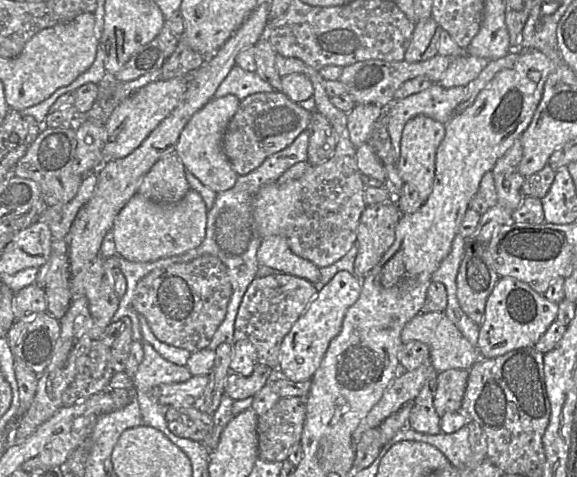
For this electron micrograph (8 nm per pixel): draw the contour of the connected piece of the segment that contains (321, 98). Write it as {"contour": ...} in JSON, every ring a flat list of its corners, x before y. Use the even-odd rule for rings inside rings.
{"contour":[[278,54,276,68,281,77,301,73,309,78,314,89,315,110,328,119,336,133,337,143,329,160,312,166,298,179,262,186,253,200,253,218,261,239,281,236,294,254,322,268,338,261,355,245,360,217,367,206,356,147,349,136,348,114,331,103,324,88,324,79,318,71,296,58]]}

